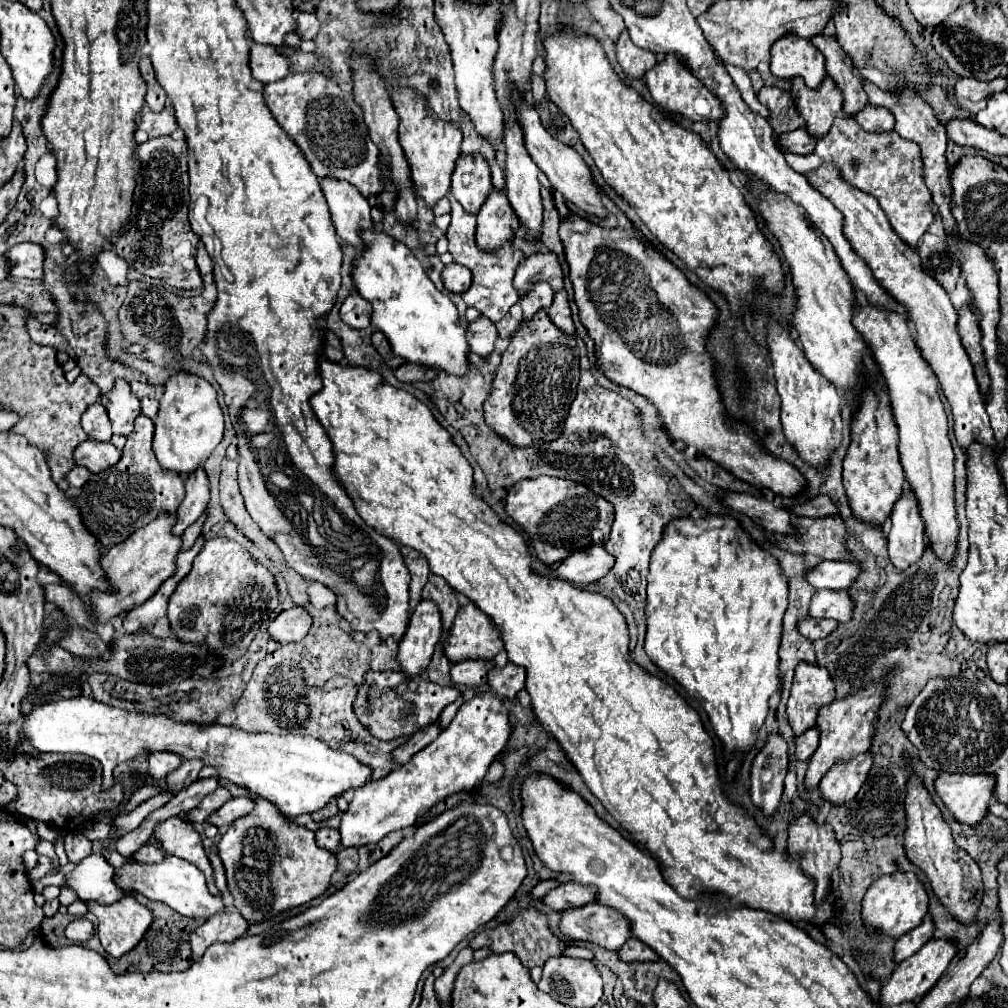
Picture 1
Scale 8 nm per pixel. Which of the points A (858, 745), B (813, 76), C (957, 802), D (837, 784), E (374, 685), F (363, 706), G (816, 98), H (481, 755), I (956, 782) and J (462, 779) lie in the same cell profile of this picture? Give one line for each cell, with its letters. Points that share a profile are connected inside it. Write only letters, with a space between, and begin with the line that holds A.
A
B
C I
D
E F
G
H J

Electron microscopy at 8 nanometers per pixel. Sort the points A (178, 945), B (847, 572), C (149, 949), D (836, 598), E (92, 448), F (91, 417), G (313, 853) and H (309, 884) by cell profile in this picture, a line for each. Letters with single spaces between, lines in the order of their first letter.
A C
B
D
E
F
G H

